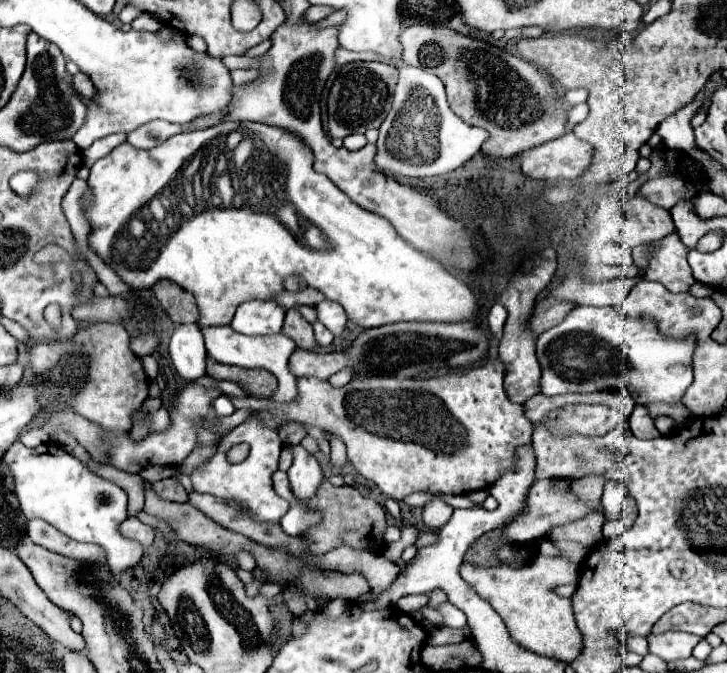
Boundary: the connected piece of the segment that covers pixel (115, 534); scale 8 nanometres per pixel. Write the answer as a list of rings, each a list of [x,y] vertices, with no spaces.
[[[15,441],[7,449],[3,461],[15,477],[15,493],[27,519],[45,519],[75,541],[103,547],[107,563],[117,577],[139,563],[143,547],[135,541],[127,541],[119,533],[121,521],[127,519],[127,493],[119,485],[99,477],[81,459],[69,455],[61,445],[55,447],[53,443],[29,449],[21,441]]]

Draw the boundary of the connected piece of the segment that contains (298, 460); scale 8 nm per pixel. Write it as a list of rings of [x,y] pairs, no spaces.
[[[289,445],[289,449],[293,453],[293,465],[287,471],[291,489],[299,501],[309,501],[309,497],[315,493],[315,489],[323,481],[321,467],[317,459],[309,451],[305,451],[301,445]]]

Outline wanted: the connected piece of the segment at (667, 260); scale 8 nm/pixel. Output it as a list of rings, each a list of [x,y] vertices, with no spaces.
[[[671,233],[665,237],[655,257],[653,253],[655,243],[649,247],[649,265],[645,269],[645,279],[659,281],[673,293],[689,291],[689,287],[695,283],[695,277],[687,263],[687,247],[681,243],[679,235]]]

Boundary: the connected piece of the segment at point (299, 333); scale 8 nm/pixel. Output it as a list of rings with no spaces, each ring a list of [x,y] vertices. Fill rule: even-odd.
[[[289,309],[287,317],[285,317],[285,325],[283,325],[283,333],[289,335],[299,349],[311,351],[315,347],[319,347],[319,343],[315,341],[313,335],[313,327],[309,321],[305,321],[297,309]]]

